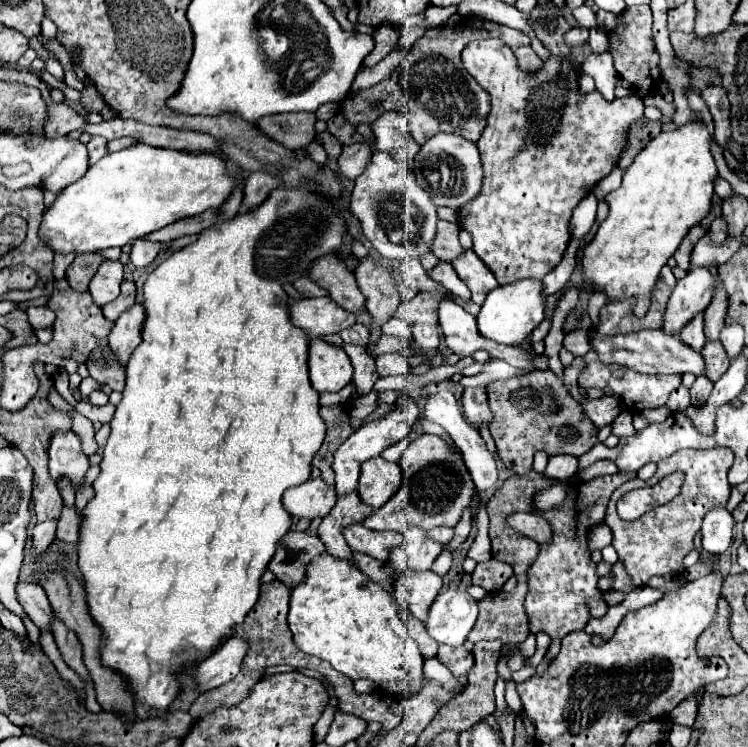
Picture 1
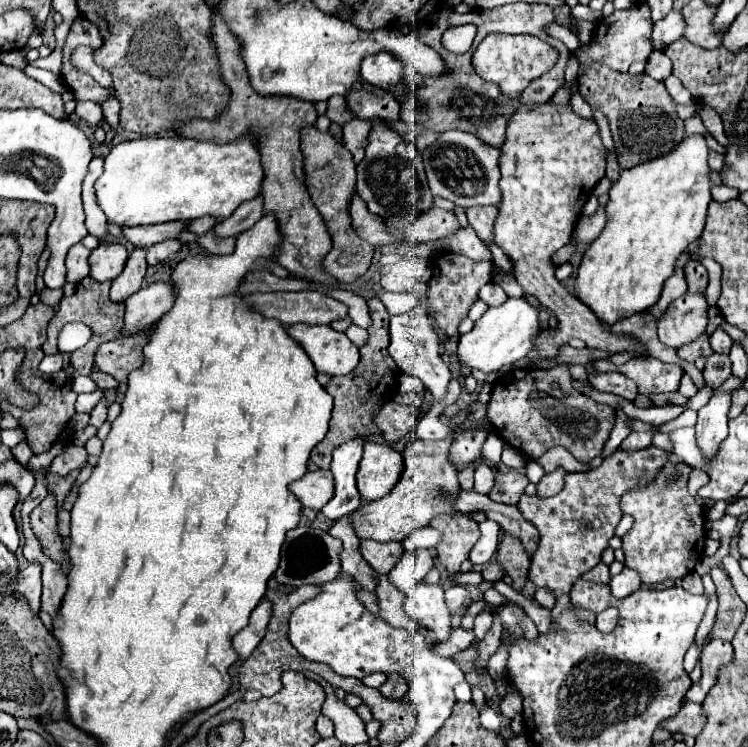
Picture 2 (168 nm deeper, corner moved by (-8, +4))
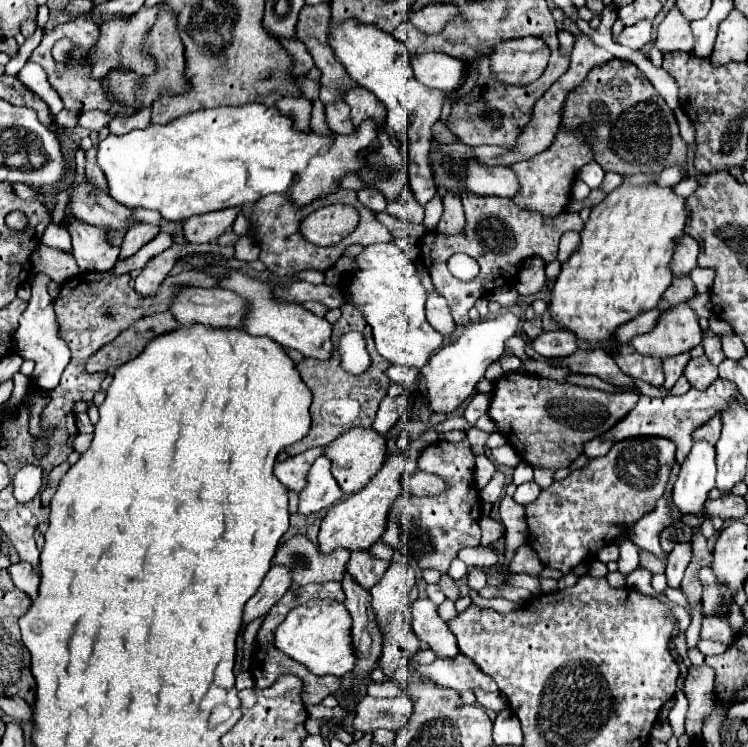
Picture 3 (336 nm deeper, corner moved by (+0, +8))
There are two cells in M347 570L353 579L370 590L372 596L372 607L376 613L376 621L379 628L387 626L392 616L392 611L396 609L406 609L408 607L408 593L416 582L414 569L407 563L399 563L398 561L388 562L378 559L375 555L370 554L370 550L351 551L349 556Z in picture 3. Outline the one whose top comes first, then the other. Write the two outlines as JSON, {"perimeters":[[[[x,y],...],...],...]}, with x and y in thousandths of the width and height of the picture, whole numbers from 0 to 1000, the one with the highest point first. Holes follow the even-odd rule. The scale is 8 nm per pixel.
{"perimeters":[[[[495,736],[469,738],[464,755],[467,770],[471,770],[481,784],[493,790],[497,790],[519,759],[519,751],[496,743]]],[[[520,752],[520,759],[495,790],[507,841],[517,838],[529,815],[545,813],[545,794],[557,782],[553,762],[544,754]]]]}

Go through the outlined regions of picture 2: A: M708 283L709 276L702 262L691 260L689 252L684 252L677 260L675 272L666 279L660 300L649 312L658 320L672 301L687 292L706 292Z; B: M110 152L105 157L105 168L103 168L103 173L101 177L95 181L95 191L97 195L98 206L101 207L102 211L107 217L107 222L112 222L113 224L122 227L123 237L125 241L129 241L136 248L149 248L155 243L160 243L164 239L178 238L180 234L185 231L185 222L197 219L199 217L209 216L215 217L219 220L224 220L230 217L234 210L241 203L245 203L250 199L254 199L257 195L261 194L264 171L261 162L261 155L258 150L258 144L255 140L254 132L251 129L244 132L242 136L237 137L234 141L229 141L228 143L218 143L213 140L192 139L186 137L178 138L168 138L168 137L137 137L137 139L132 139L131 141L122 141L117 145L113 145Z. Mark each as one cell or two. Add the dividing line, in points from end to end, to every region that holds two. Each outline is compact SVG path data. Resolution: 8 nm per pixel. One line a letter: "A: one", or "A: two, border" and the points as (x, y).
A: two, border (691, 260), (684, 267), (687, 291)
B: two, border (184, 222), (174, 220), (151, 225), (125, 225), (122, 227)

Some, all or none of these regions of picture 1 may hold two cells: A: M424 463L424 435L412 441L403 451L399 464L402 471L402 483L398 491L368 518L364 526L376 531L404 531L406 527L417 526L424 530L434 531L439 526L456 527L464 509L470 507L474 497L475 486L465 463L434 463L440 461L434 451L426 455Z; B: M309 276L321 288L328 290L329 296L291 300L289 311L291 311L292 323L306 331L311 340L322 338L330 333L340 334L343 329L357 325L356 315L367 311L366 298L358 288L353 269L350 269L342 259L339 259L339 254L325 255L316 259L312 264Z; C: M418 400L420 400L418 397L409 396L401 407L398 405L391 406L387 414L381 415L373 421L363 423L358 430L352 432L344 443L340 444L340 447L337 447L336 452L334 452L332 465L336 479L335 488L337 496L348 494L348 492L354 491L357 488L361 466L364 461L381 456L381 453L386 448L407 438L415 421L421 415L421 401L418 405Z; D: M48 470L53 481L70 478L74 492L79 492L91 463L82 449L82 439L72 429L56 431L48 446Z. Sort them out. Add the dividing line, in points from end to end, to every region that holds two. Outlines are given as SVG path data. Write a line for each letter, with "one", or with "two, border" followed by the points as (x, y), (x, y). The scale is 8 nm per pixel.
A: one
B: two, border (328, 296), (331, 296), (341, 306), (355, 315)
C: one
D: one

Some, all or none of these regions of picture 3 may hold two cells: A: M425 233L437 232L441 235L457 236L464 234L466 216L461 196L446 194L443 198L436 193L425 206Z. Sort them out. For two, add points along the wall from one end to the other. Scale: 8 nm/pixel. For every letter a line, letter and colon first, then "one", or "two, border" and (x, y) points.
A: two, border (443, 198), (443, 208), (441, 217), (436, 224), (436, 231)

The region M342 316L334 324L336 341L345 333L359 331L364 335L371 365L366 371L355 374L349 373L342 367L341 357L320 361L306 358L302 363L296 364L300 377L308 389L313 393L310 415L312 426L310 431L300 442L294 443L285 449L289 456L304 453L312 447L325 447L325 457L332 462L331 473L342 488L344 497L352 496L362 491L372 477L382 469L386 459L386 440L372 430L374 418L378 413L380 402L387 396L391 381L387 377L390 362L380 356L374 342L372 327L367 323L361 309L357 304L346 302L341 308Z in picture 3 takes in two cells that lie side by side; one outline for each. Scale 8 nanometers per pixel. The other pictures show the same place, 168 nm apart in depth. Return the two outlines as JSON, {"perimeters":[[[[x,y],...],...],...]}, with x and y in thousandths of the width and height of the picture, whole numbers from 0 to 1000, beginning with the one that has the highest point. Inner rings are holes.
{"perimeters":[[[[463,404],[456,412],[457,423],[447,434],[447,448],[449,456],[461,446],[469,443],[480,443],[487,448],[492,474],[495,475],[496,489],[489,497],[475,501],[467,499],[457,491],[456,478],[428,483],[418,479],[409,479],[404,486],[396,487],[401,505],[412,521],[418,526],[417,544],[414,545],[414,556],[417,560],[417,570],[414,577],[401,592],[393,593],[389,598],[381,601],[381,606],[386,610],[394,610],[406,606],[417,598],[434,598],[436,594],[451,588],[453,582],[459,582],[472,572],[493,574],[500,566],[500,560],[505,553],[508,538],[517,530],[519,518],[523,510],[517,505],[517,495],[521,485],[508,477],[500,458],[497,438],[491,432],[483,414],[477,407]]],[[[472,572],[451,588],[434,596],[434,612],[444,618],[443,633],[457,653],[460,665],[471,664],[484,657],[492,649],[497,639],[511,628],[516,614],[516,590],[512,582],[507,582],[497,573],[484,574]]]]}

